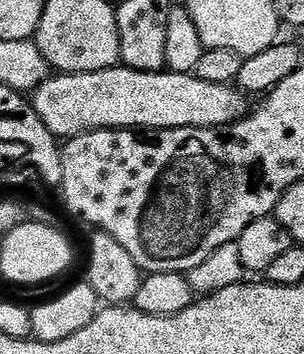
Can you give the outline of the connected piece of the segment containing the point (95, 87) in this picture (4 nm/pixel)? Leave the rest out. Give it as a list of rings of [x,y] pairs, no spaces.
[[[128,66],[84,74],[56,73],[33,92],[37,116],[56,140],[70,140],[89,130],[172,130],[232,126],[249,113],[248,99],[234,85],[209,84],[194,74],[141,72]]]

